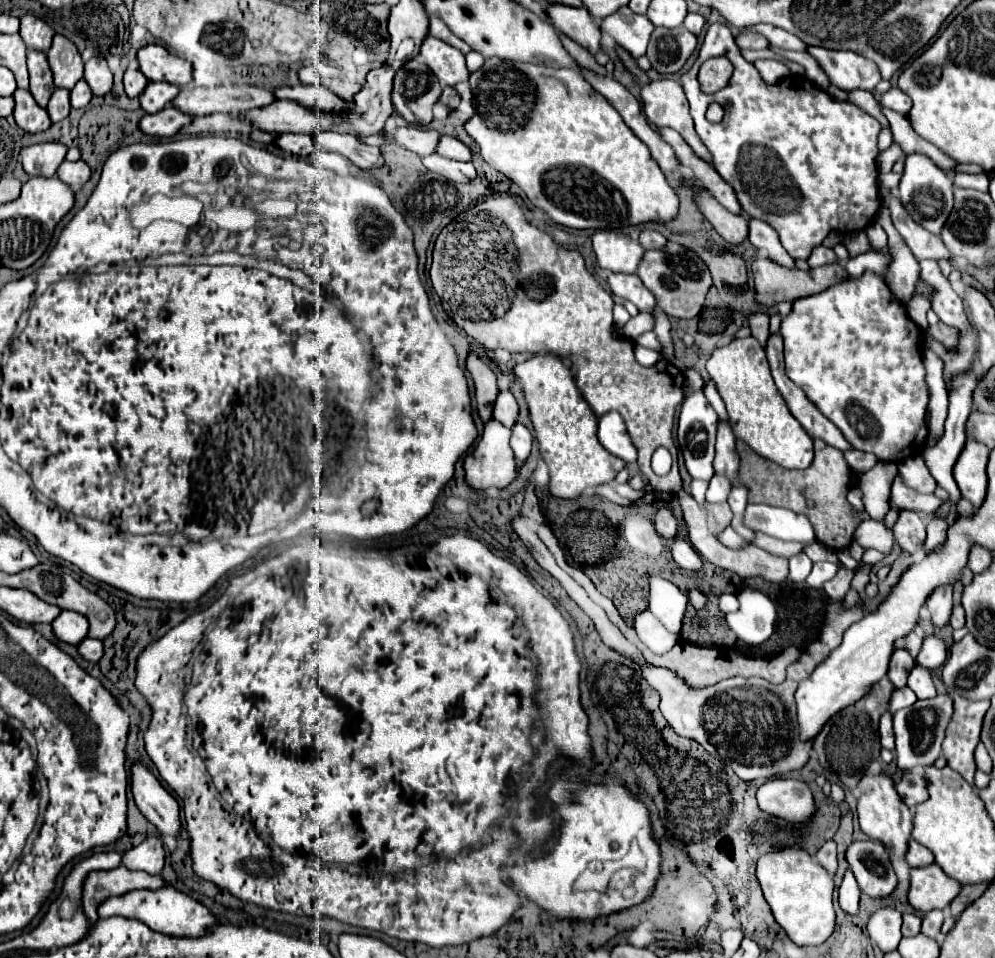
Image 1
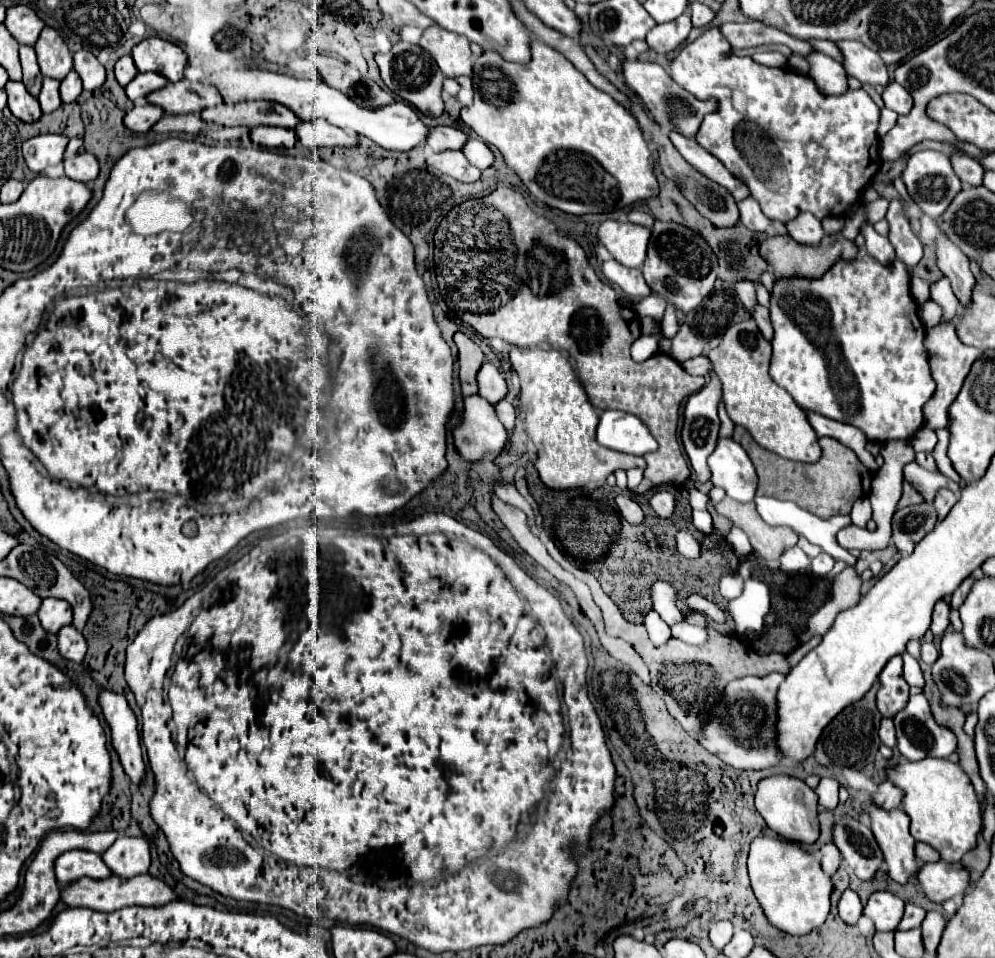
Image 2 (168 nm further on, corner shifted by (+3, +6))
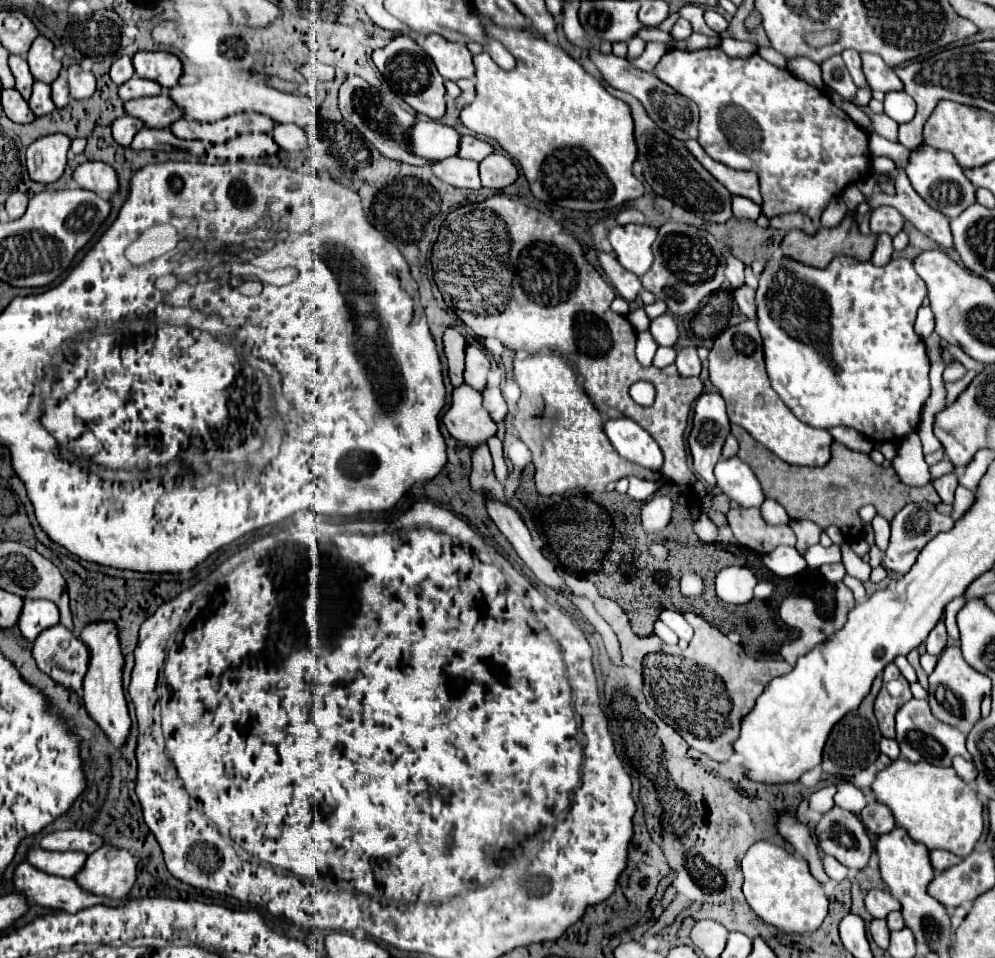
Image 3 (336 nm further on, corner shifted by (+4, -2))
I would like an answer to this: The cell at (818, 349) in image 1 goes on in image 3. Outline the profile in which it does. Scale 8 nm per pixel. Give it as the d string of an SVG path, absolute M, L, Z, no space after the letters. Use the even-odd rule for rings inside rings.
M773 257L765 271L759 277L759 289L757 289L757 325L763 337L763 347L765 347L765 365L767 373L771 379L771 387L775 393L783 399L783 403L795 413L795 417L811 427L853 427L859 433L867 435L873 441L899 441L905 435L913 433L921 421L921 409L925 401L931 395L931 385L929 385L929 357L923 339L913 331L913 323L917 317L917 309L923 305L923 299L927 297L927 289L923 279L917 275L913 269L913 261L899 257L893 259L889 265L875 267L873 263L861 263L851 257L835 257L833 263L827 269L813 269L807 265L801 265L797 261L791 261L787 257Z

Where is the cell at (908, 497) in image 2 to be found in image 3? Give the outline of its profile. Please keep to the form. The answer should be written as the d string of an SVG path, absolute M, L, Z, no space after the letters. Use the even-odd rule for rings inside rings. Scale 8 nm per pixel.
M731 425L731 433L739 441L739 453L737 453L739 459L743 459L755 471L763 487L765 499L779 501L791 519L809 519L817 523L823 531L829 525L839 527L841 533L845 533L847 541L855 541L861 535L863 523L857 511L863 505L875 505L879 513L887 521L891 521L893 515L899 513L909 503L923 503L923 501L939 503L941 501L931 485L921 489L909 487L901 483L893 467L883 469L875 465L869 459L869 455L851 451L843 447L841 443L831 445L831 459L823 467L791 467L783 463L777 455L771 455L771 451L767 451L761 443L755 443L755 439L751 439L751 435L747 435L747 431L743 431L741 427Z

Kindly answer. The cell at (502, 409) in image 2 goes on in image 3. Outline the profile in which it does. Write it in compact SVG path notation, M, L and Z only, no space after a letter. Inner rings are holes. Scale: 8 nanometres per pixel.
M489 385L483 391L483 405L485 405L485 409L489 411L489 415L495 423L501 423L507 417L507 403L505 403L499 387Z

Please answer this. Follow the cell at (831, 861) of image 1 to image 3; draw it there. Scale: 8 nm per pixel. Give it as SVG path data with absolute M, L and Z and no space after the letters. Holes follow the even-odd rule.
M829 855L823 859L823 869L829 875L829 879L833 879L835 883L841 883L849 875L849 869L843 867L835 857L829 857Z

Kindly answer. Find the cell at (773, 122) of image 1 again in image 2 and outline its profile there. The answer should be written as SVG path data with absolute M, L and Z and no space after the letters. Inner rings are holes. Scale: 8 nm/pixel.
M716 27L688 43L670 61L670 75L696 99L714 97L718 101L718 109L704 117L694 139L718 157L734 177L748 185L752 197L770 219L788 223L802 211L810 211L818 219L830 215L844 217L848 207L860 201L862 189L880 171L876 135L880 109L864 89L850 89L844 95L824 95L808 75L792 73L784 67L766 67L752 57L730 55L730 43Z

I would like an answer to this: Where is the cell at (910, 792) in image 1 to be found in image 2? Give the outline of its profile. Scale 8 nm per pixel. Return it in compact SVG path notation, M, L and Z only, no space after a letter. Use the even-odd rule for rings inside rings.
M884 781L878 785L878 789L872 793L872 803L890 811L890 809L896 809L902 805L902 791L892 785L890 781Z

